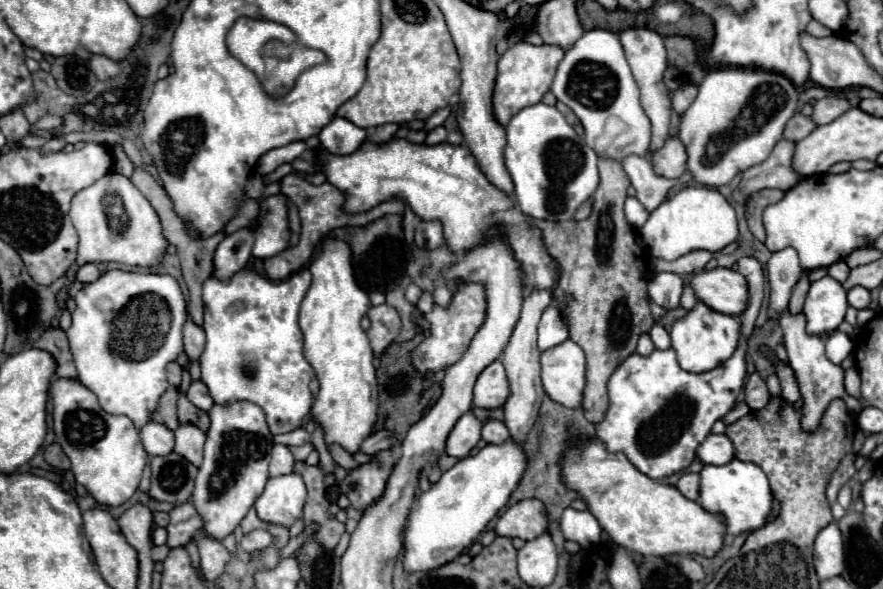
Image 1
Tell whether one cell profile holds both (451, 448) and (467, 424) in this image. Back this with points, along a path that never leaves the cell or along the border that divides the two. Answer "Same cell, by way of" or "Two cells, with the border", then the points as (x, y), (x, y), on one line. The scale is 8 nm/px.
Same cell, by way of (461, 436)

